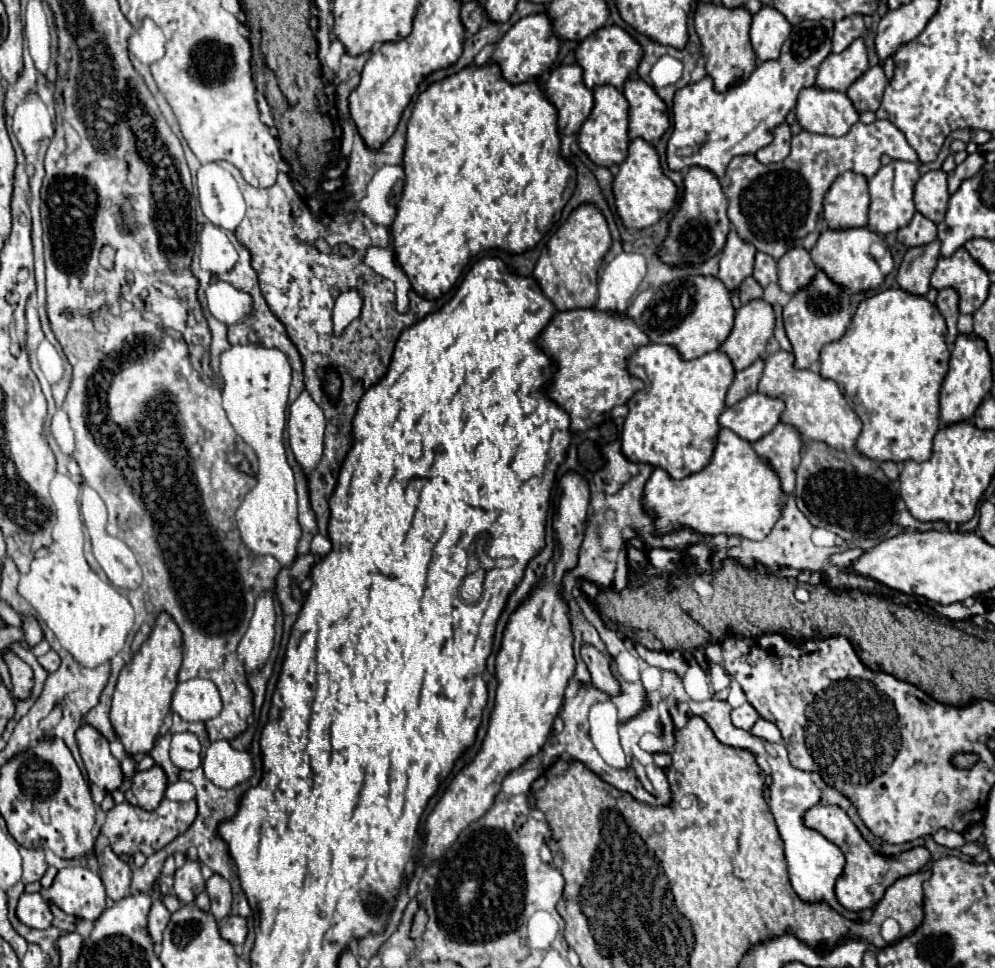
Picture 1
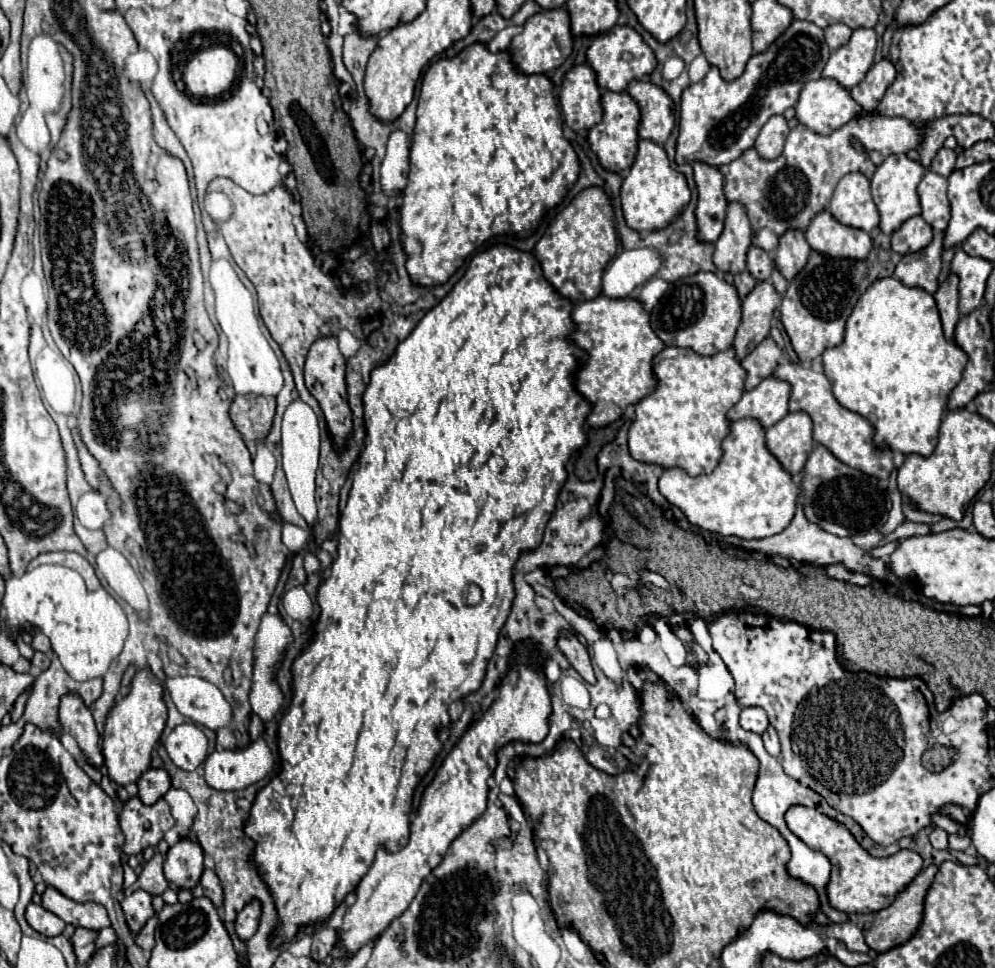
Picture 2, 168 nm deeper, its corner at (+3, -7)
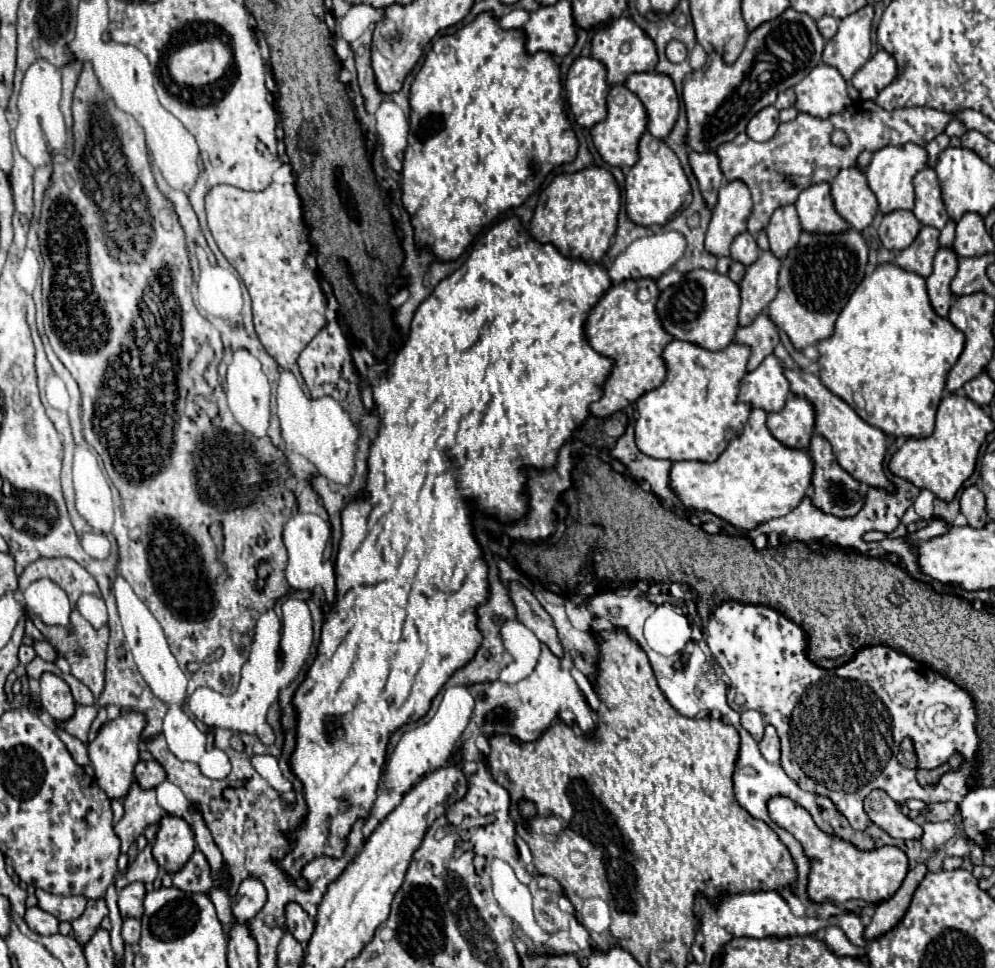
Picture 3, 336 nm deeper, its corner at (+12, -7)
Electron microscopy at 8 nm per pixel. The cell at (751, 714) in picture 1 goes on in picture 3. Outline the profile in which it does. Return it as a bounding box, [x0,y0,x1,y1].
[740,711,764,741]

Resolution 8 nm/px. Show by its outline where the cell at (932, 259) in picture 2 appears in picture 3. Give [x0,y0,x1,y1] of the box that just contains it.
[894,227,940,279]

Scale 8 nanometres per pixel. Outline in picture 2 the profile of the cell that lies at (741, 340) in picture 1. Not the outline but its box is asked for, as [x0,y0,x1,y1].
[735,281,781,359]

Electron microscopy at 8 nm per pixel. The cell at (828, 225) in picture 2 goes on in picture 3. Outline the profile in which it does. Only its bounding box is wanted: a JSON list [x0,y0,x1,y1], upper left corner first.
[796,183,850,233]

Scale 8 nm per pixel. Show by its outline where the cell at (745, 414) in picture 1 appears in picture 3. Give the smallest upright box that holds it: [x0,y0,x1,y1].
[738,355,790,413]

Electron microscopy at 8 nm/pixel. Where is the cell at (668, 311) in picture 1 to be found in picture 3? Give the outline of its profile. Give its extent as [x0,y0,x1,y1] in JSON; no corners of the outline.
[656,269,740,351]

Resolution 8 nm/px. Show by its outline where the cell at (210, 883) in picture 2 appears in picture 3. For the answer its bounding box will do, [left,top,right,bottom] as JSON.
[174,851,212,893]

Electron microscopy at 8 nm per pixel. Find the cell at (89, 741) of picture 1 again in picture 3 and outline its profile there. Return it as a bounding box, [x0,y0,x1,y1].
[40,673,74,721]

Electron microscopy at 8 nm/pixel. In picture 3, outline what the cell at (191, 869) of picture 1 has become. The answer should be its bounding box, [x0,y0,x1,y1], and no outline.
[152,815,196,875]

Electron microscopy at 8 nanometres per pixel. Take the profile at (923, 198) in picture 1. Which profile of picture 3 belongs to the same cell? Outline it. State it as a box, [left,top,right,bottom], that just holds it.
[914,167,948,229]

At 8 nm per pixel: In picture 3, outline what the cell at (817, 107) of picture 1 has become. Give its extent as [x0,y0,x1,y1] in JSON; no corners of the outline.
[794,63,852,119]

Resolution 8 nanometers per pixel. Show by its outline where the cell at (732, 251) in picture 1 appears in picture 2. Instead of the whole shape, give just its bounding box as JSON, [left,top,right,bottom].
[713,201,751,273]

